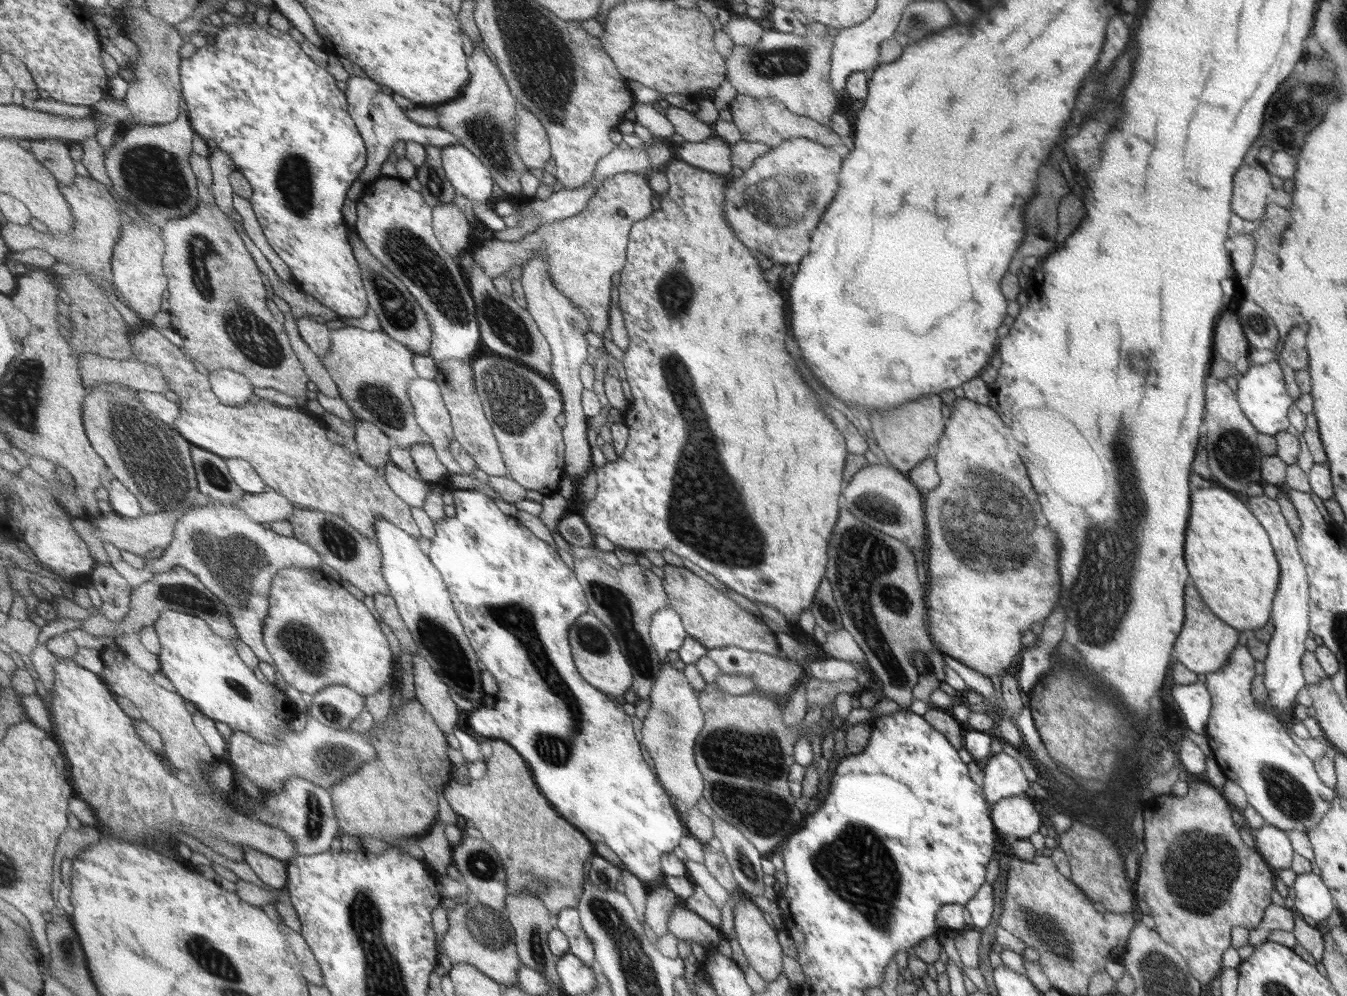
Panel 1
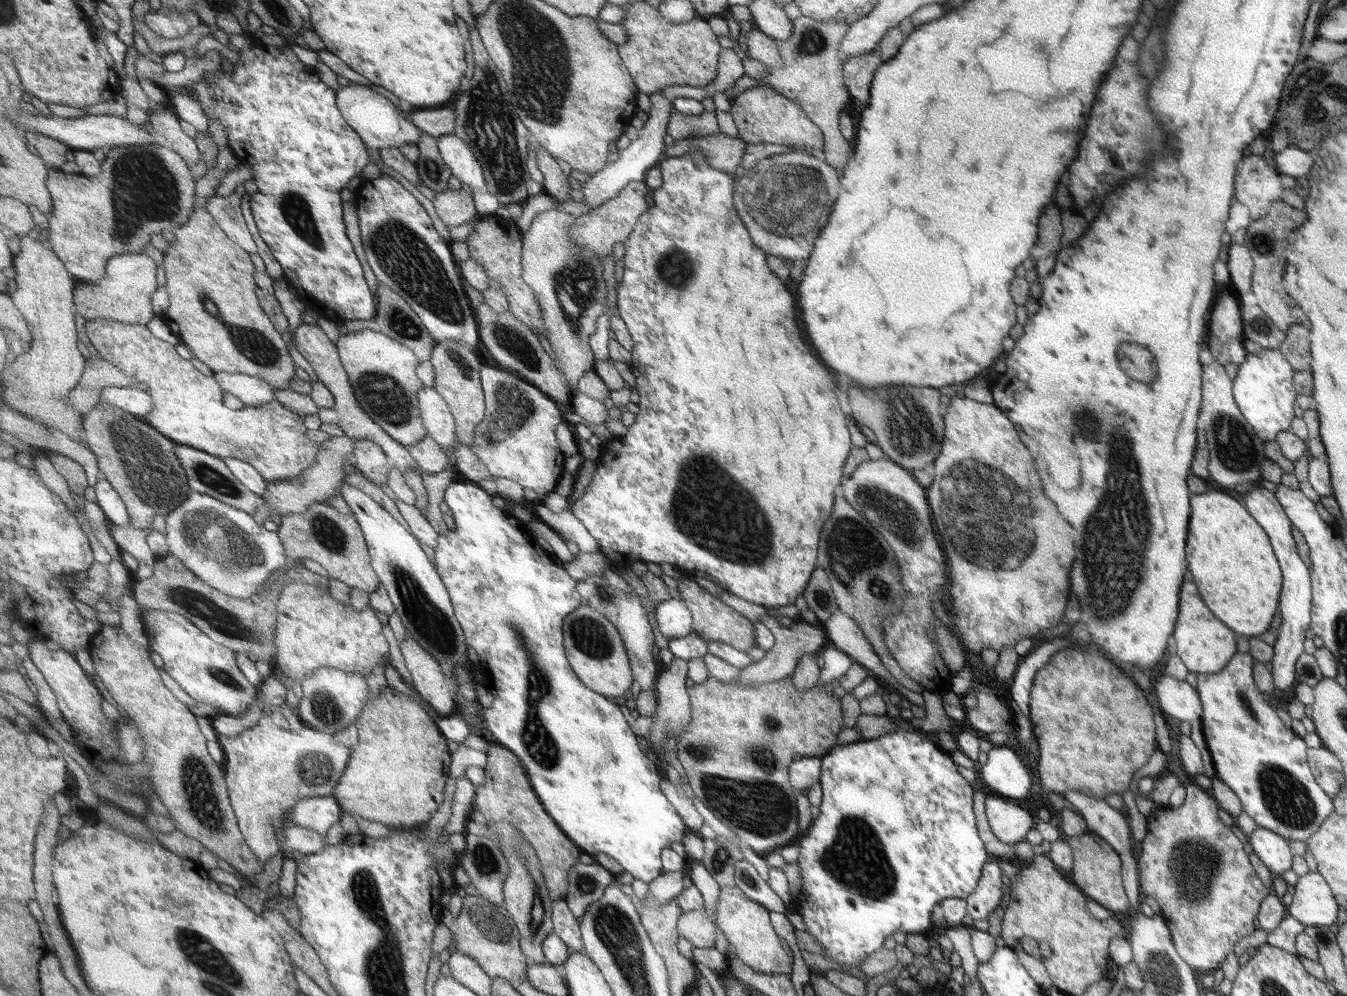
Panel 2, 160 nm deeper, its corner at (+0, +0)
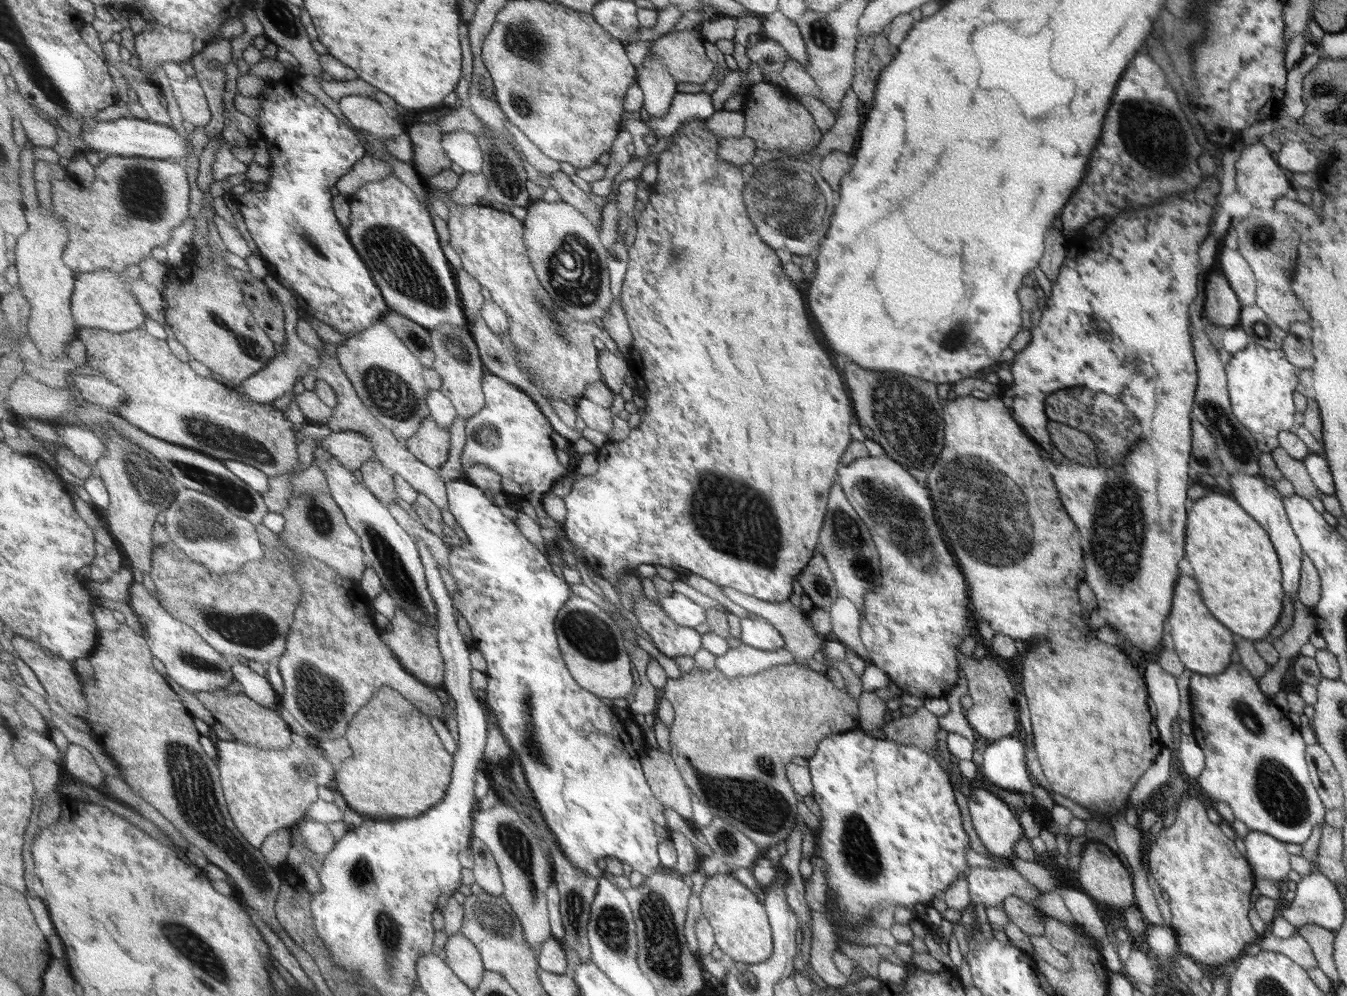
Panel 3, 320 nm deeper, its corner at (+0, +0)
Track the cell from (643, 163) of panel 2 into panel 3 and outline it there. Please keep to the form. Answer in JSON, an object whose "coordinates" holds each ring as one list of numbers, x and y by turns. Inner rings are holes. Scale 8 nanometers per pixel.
{"coordinates":[[657,57,647,59,644,67,638,71,638,84,644,90,644,115,653,118,665,116,671,110,674,96,678,93,677,83,663,61,660,61]]}

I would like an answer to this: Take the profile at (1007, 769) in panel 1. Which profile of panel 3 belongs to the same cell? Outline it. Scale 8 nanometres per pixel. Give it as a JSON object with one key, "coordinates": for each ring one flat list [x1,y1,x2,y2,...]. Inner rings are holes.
{"coordinates":[[1009,736,992,741,982,752,982,760,979,767,985,780,1007,792,1032,794,1019,740]]}

